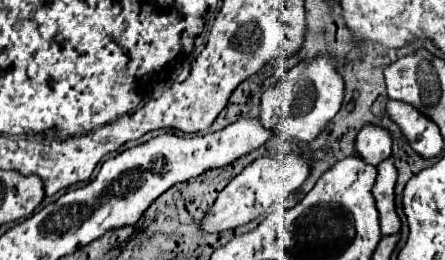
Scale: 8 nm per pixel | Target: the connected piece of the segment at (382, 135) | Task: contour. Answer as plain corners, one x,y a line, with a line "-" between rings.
364,126
354,140
354,154
362,158
366,164
378,166
382,160
390,156
392,140
390,134
380,126

